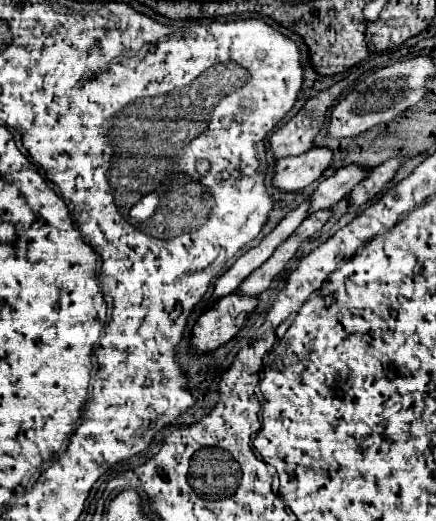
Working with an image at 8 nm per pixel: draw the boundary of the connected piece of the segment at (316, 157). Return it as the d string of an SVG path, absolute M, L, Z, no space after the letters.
M313 147L307 153L295 157L283 157L277 161L273 185L281 191L299 191L315 183L323 171L331 165L333 151L327 147Z

